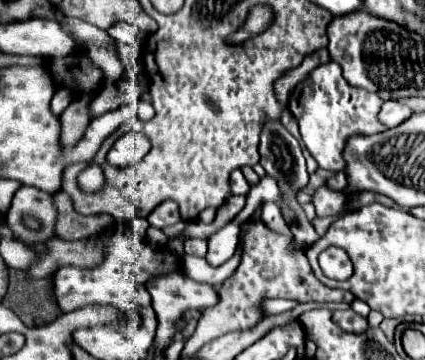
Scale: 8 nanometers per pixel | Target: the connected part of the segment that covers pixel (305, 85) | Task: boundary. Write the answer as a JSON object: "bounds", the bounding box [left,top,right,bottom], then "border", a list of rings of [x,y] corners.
{"bounds":[288,61,384,171],"border":[[[328,61],[310,71],[310,75],[296,85],[294,93],[288,99],[288,109],[298,119],[302,141],[310,155],[318,161],[318,165],[328,171],[342,171],[342,149],[346,137],[354,133],[368,135],[384,131],[382,123],[376,119],[382,103],[384,101],[376,93],[350,87],[342,77],[340,65],[336,61]]]}

